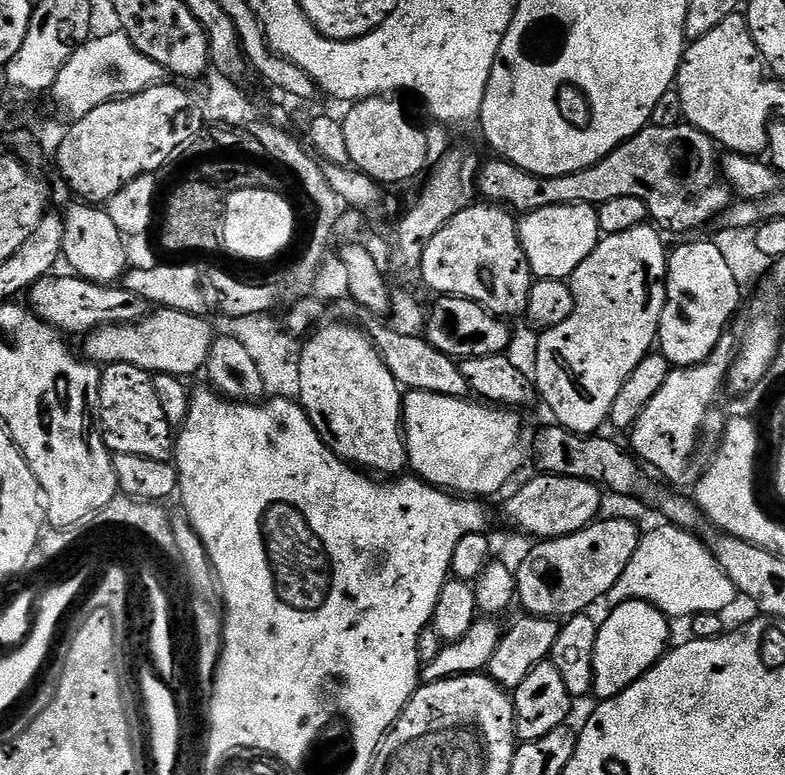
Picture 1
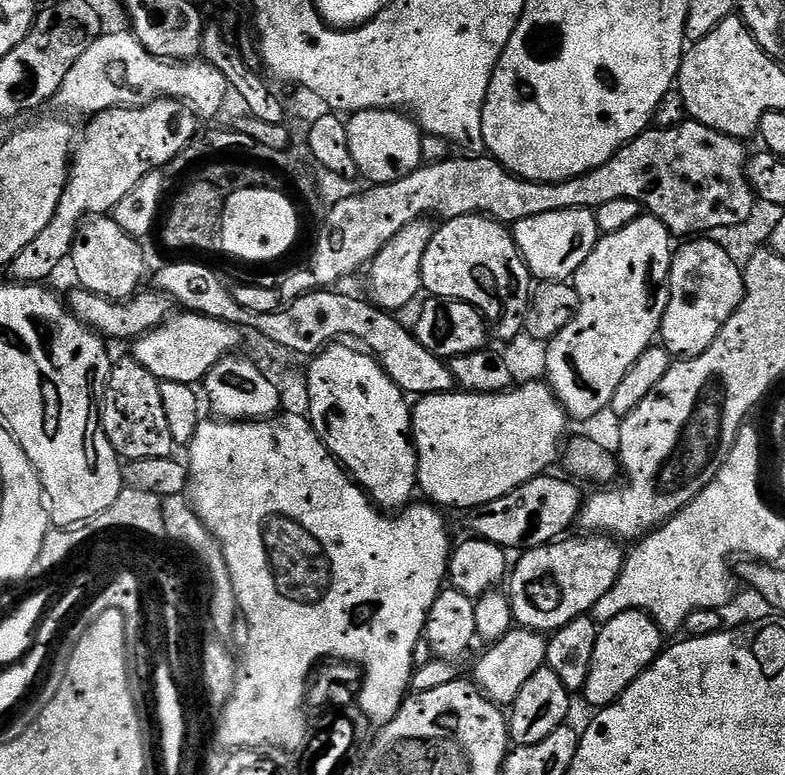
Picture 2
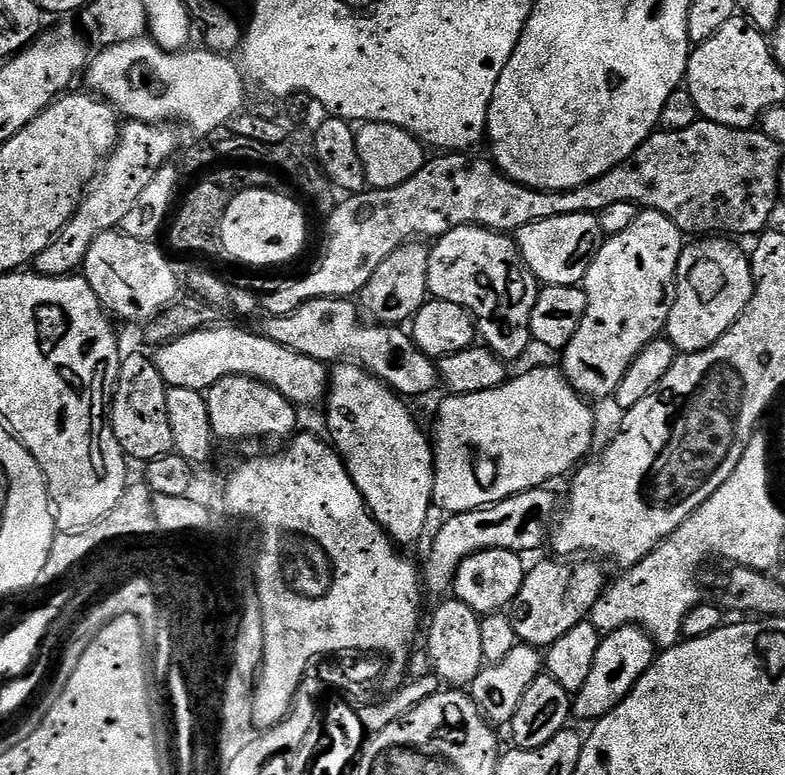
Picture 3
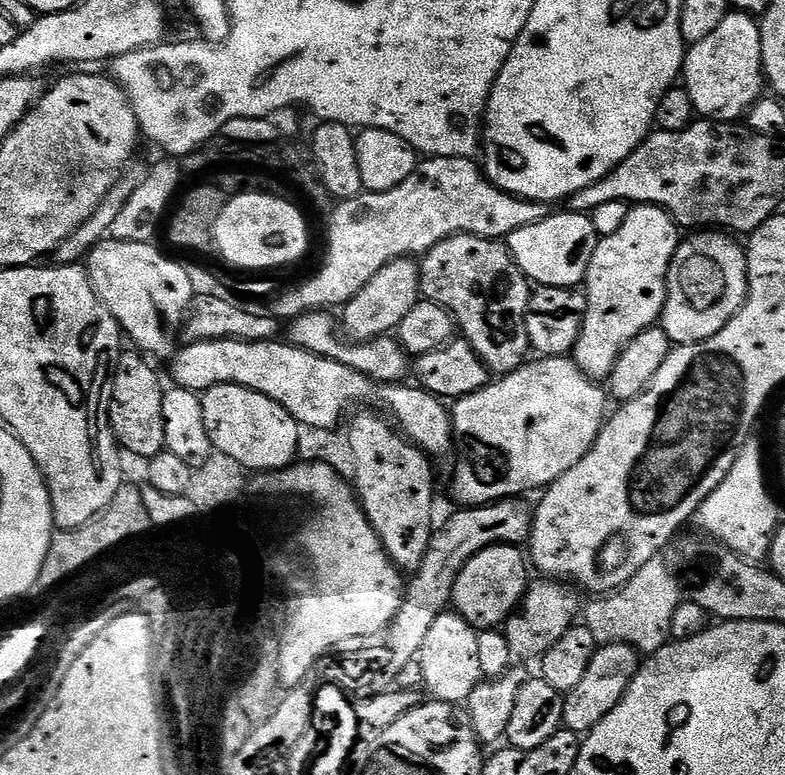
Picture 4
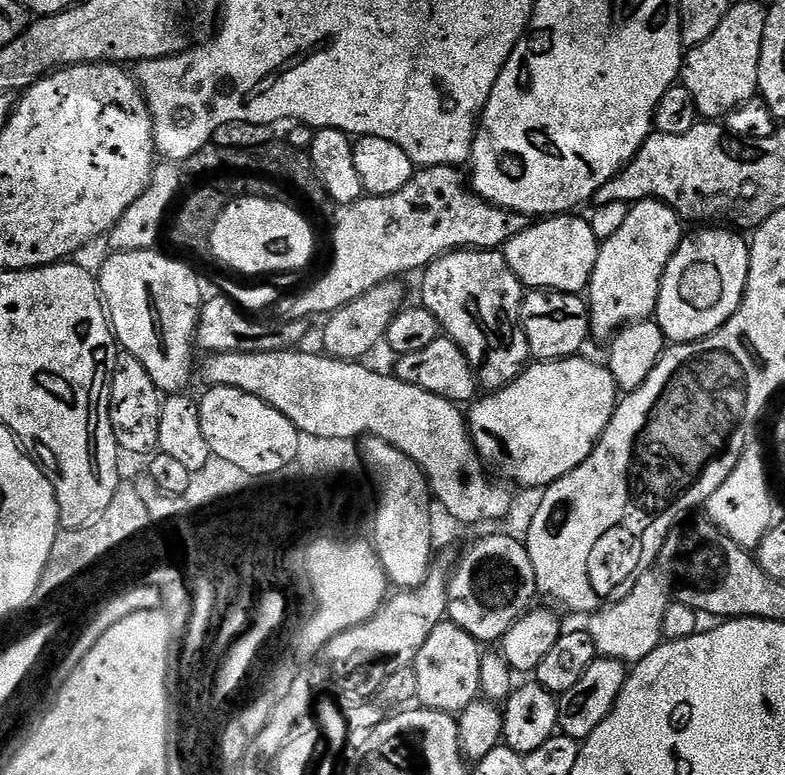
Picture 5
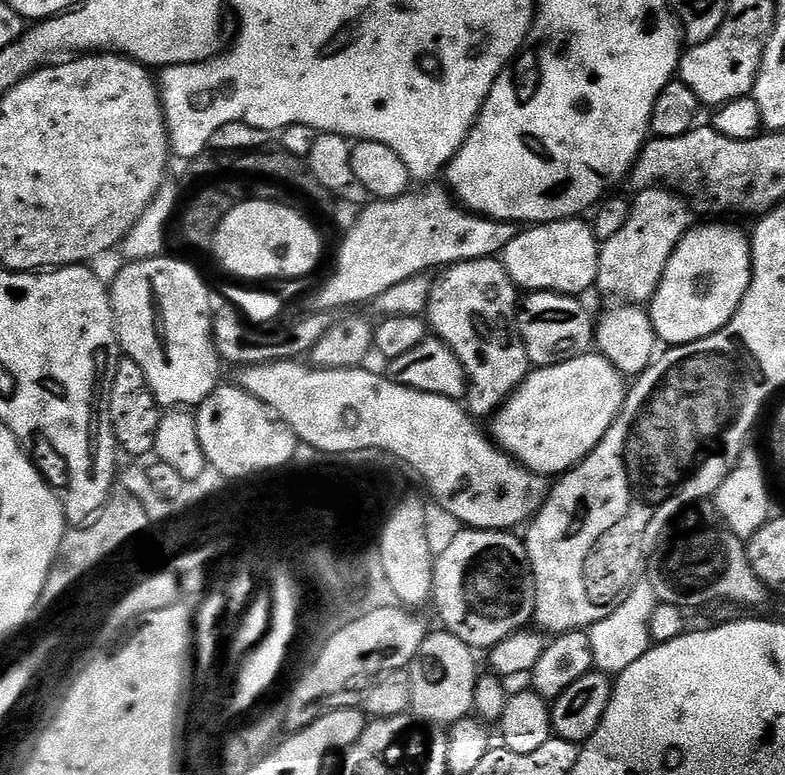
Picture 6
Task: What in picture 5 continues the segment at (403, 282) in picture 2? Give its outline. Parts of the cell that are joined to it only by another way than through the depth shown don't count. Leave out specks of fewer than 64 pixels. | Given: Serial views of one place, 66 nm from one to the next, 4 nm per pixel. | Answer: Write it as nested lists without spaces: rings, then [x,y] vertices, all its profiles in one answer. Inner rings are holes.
[[[399,279],[382,282],[374,286],[374,290],[362,294],[362,298],[354,298],[354,302],[331,313],[323,321],[323,324],[325,323],[323,351],[334,360],[360,362],[368,358],[364,356],[370,355],[379,344],[381,347],[385,343],[384,335],[390,322],[394,322],[394,318],[406,304],[404,288],[400,284],[403,283]]]

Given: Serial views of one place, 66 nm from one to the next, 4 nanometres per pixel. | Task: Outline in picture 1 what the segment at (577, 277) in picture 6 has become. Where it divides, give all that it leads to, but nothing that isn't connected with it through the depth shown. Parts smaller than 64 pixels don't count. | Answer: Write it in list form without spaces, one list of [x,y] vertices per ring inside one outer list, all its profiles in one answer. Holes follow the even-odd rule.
[[[591,204],[546,206],[546,210],[527,213],[519,225],[522,250],[536,280],[567,281],[602,239],[598,214]]]

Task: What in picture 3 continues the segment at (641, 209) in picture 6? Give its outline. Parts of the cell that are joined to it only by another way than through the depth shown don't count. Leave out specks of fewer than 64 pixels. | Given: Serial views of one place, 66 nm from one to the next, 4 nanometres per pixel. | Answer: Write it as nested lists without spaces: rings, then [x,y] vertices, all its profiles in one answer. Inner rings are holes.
[[[651,210],[641,211],[636,221],[626,230],[622,230],[622,234],[607,237],[597,247],[582,281],[588,303],[586,314],[574,336],[562,349],[564,377],[579,396],[592,402],[604,400],[607,396],[609,399],[636,355],[665,331],[670,307],[670,285],[676,274],[680,253],[685,247],[685,233],[681,232],[678,226],[674,226],[674,222],[666,218],[666,214]]]

